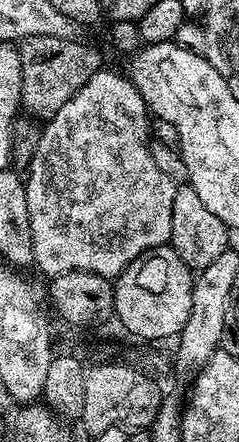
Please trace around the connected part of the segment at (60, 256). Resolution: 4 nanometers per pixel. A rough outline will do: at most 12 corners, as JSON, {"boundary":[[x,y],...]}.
{"boundary":[[99,70],[25,173],[34,264],[117,278],[170,243],[152,116]]}

